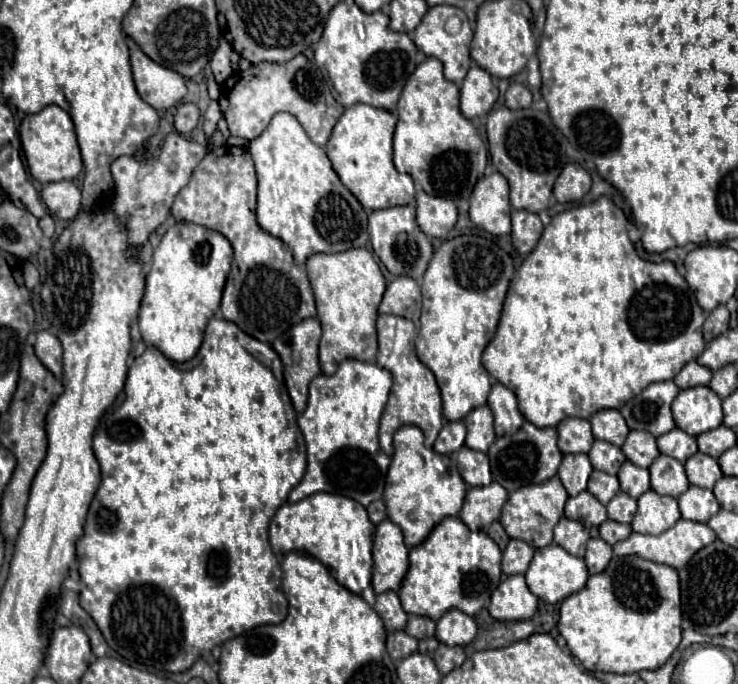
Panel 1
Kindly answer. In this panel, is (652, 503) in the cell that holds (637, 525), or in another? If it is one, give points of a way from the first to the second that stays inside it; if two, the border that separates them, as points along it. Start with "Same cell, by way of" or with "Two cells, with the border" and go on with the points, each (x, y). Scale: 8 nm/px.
Same cell, by way of (645, 524)

